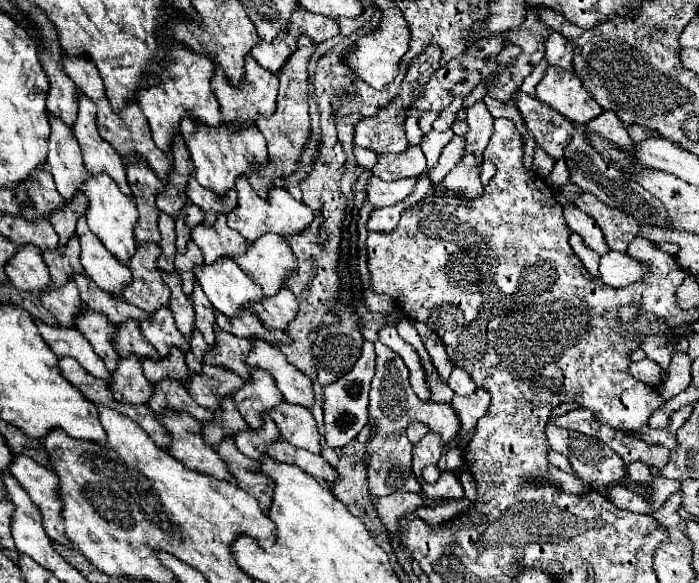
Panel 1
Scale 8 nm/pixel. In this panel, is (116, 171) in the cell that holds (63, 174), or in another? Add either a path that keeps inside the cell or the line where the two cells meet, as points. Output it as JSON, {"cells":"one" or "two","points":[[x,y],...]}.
{"cells":"two","points":[[71,126],[72,131],[74,132],[74,137],[76,137],[78,145],[81,149],[84,165],[86,166],[86,169],[88,170],[89,174]]}

